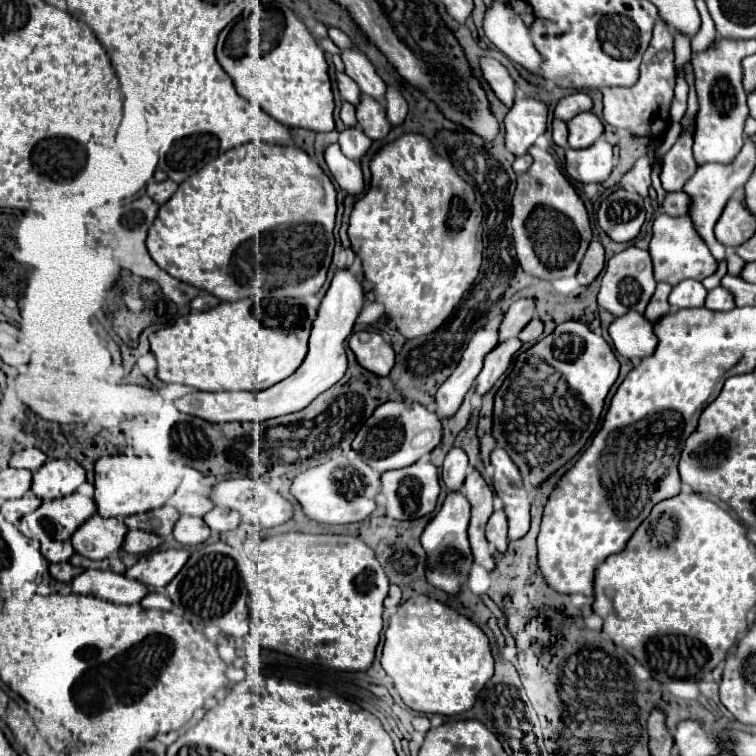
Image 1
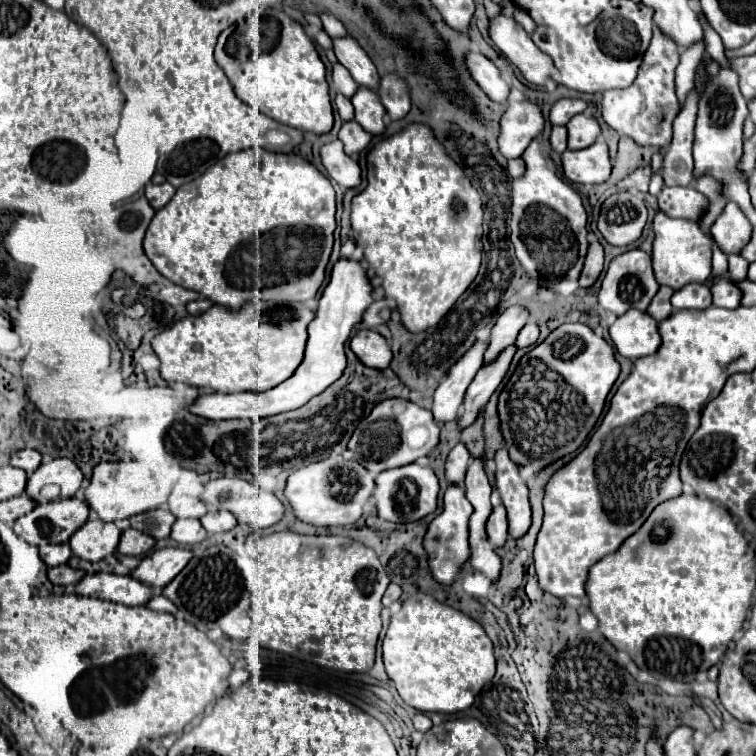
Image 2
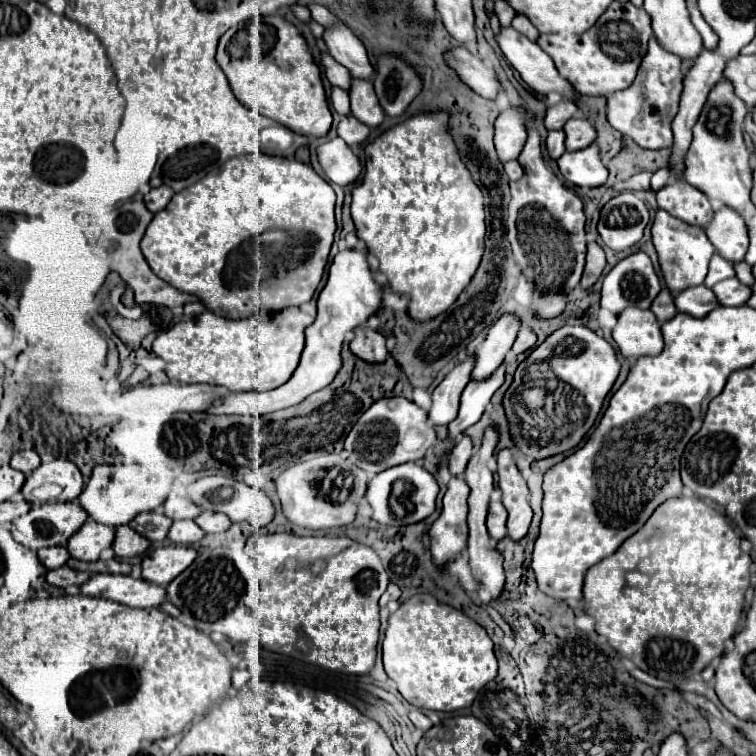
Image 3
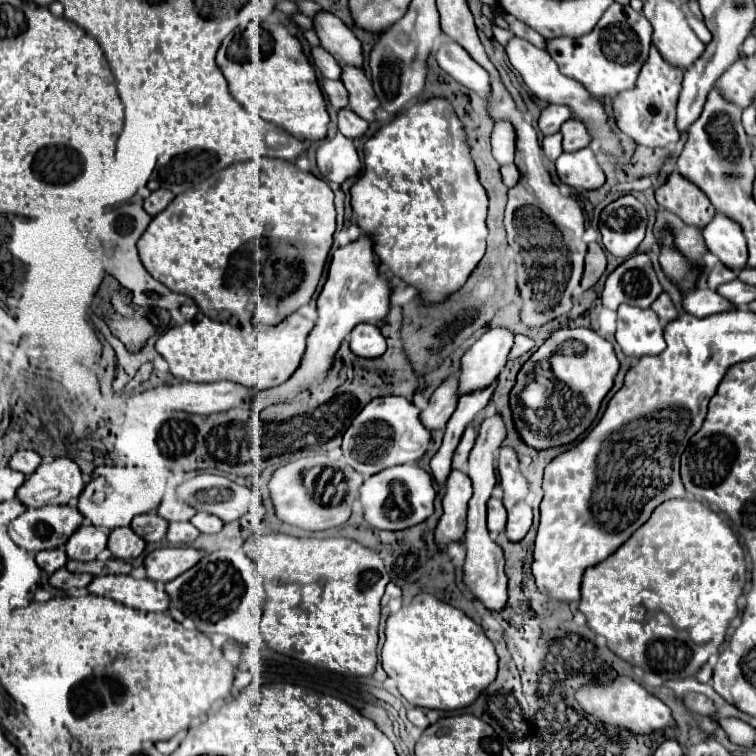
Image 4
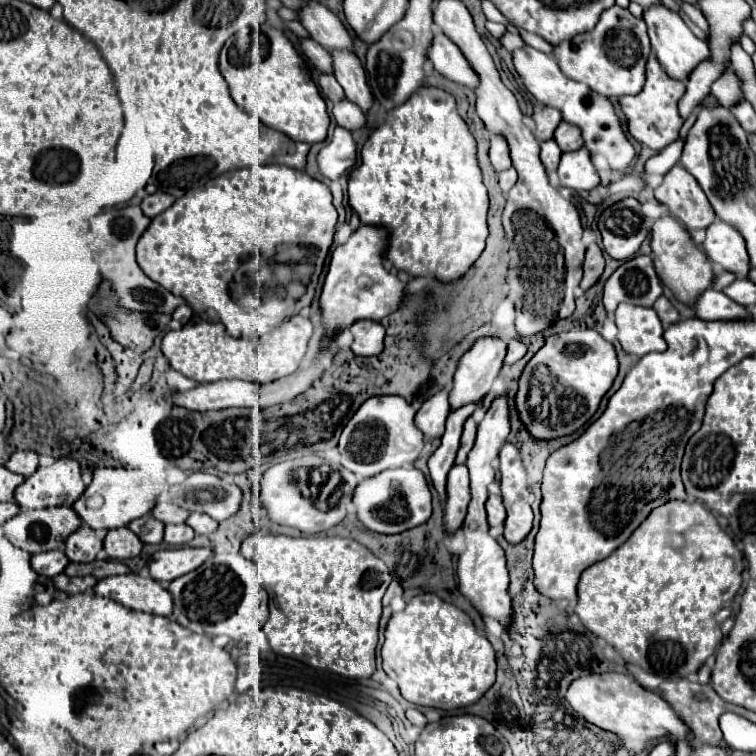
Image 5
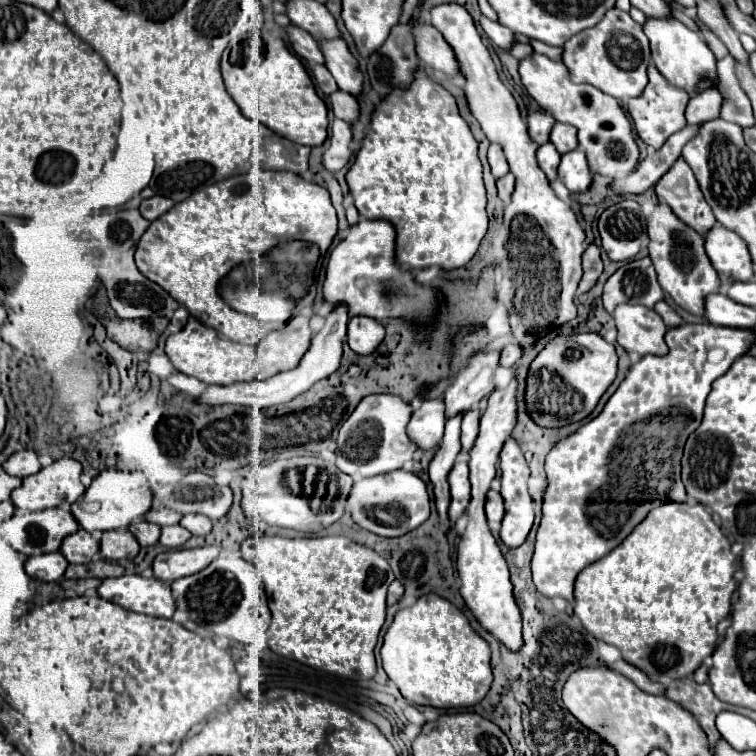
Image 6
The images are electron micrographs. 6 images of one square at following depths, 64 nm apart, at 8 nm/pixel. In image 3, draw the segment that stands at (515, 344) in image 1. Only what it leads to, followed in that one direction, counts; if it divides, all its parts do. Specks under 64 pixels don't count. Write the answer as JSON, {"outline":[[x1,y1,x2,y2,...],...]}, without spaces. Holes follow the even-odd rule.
{"outline":[[502,364,502,368,498,368,498,372,494,372,494,376,490,376,490,380,468,382,468,386,462,392,460,412,458,412,456,420,448,424,448,430,450,430,450,438,452,440,458,440,468,426,476,424,480,420,480,416,482,416,484,408,488,406,492,394,504,382,504,370,506,370,506,366]]}

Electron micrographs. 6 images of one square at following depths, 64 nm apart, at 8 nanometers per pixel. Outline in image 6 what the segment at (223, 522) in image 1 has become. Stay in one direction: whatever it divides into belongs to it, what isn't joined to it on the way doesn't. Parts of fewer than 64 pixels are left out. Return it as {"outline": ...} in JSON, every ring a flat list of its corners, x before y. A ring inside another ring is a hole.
{"outline":[[186,514,180,522,184,528,188,528,194,536,204,536,212,530,212,520,202,514]]}

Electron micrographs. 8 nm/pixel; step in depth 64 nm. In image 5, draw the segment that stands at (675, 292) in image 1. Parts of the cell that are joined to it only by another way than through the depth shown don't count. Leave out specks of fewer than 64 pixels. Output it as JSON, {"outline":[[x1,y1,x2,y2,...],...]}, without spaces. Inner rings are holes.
{"outline":[[708,288,694,302,694,312,700,320,744,320,748,318,746,308,730,300,726,294]]}

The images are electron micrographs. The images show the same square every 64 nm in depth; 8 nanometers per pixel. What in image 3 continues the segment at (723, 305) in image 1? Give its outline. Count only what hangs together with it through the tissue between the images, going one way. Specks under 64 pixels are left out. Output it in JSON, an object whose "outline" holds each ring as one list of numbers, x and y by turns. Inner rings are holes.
{"outline":[[738,278,722,280,722,284,714,284,714,294,722,306,742,306,750,298,750,288,738,282]]}

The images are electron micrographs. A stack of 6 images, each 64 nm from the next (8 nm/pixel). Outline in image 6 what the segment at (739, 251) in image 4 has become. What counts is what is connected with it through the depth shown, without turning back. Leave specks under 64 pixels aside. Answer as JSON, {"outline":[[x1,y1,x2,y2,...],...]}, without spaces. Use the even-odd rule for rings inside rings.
{"outline":[[718,222,706,234,704,240,706,254,718,274,730,276,734,280,752,280,752,260,746,242,732,230,720,226]]}

